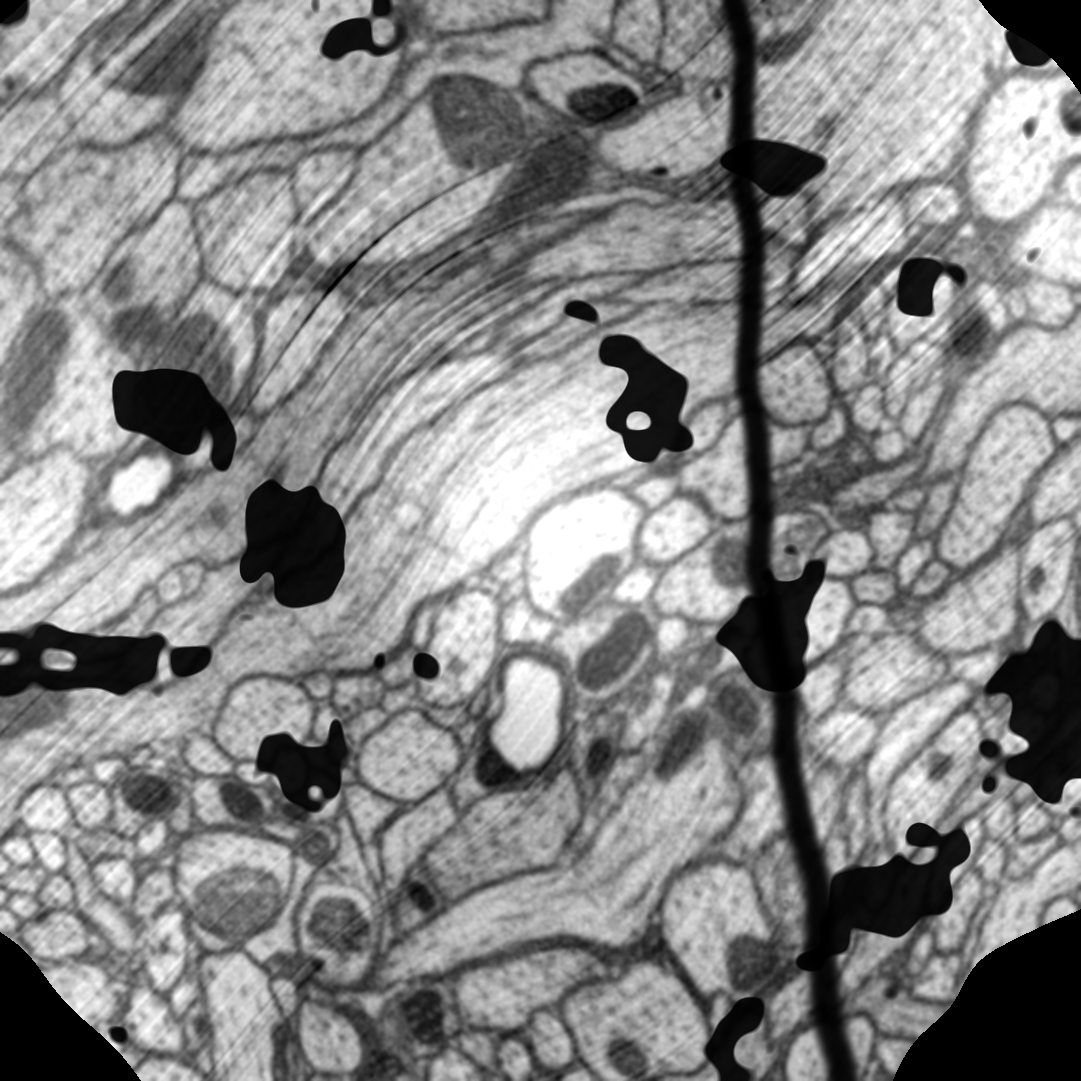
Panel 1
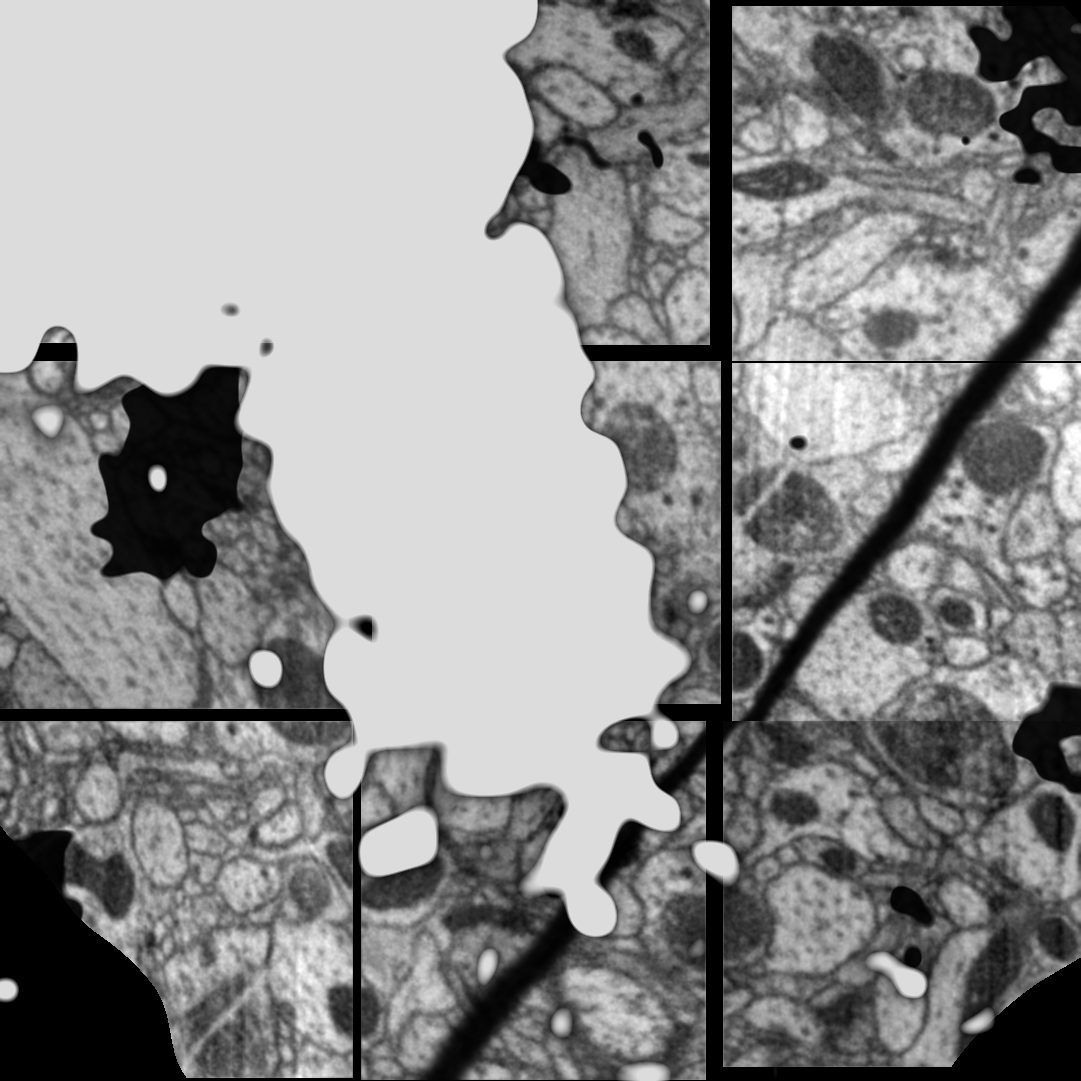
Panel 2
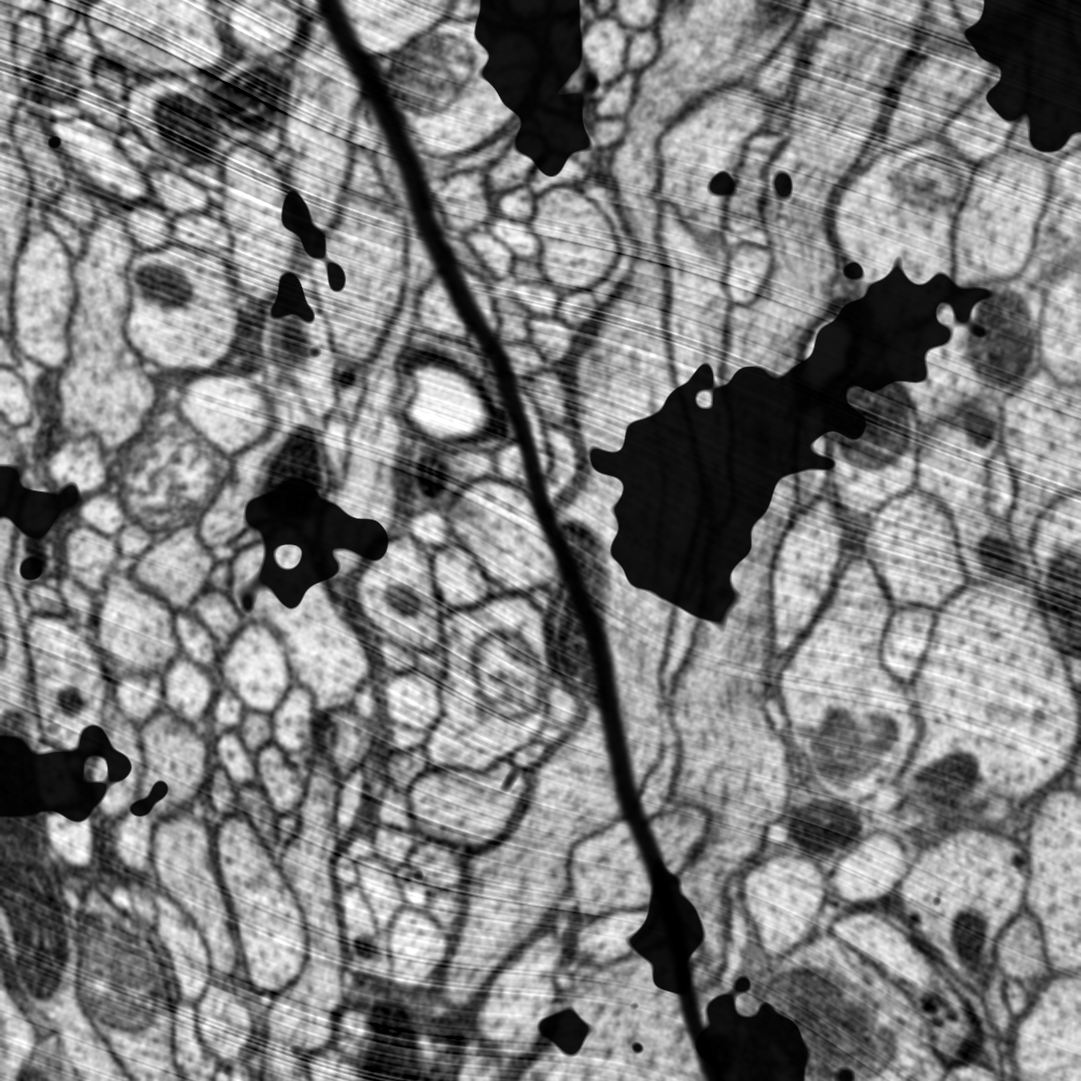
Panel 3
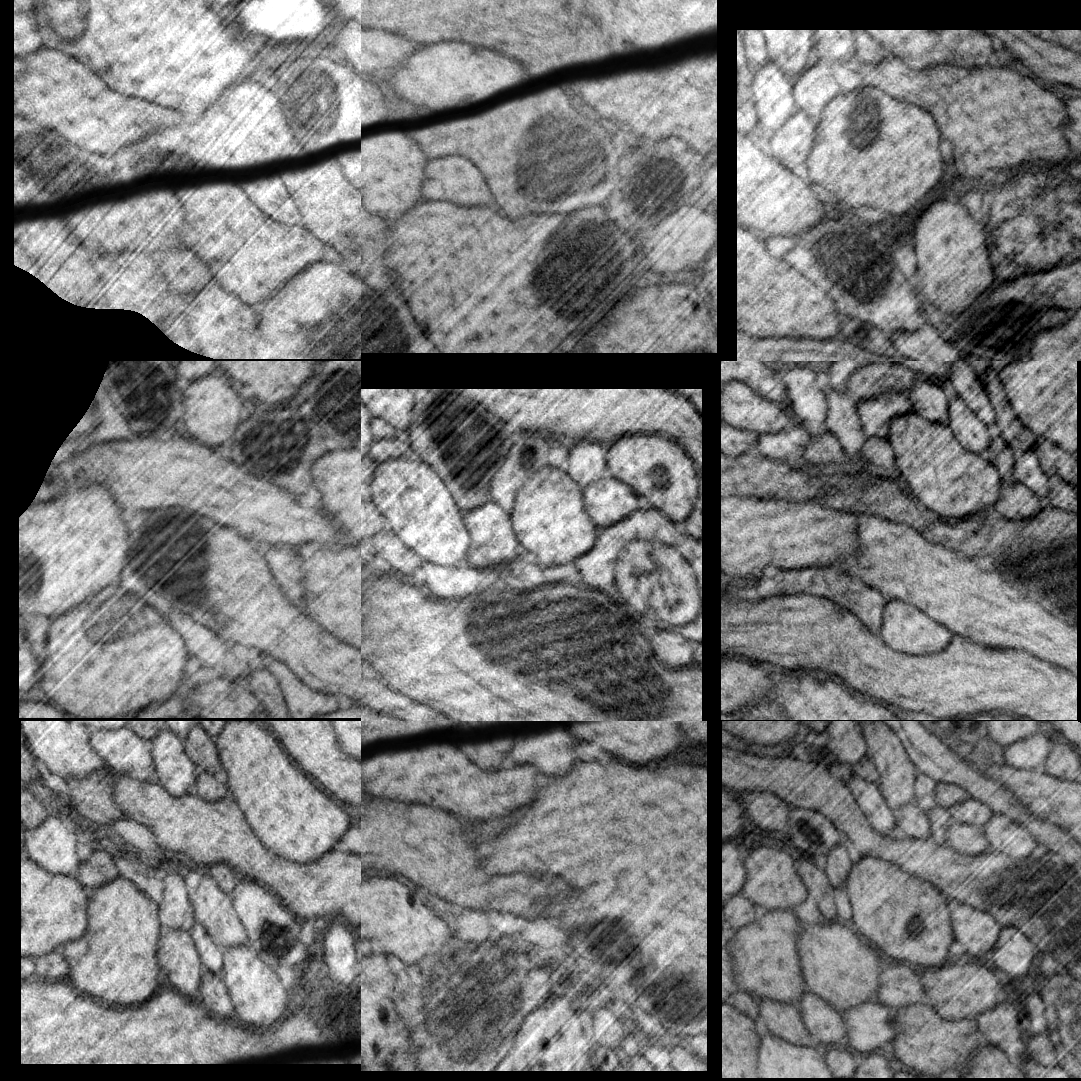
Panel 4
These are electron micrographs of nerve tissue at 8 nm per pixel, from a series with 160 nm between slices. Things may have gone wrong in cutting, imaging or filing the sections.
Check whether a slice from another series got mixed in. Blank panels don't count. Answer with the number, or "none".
2

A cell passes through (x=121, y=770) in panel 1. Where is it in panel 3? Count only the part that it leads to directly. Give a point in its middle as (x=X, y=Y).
(x=613, y=105)

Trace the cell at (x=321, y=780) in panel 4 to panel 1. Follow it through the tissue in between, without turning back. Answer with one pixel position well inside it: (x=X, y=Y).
(x=977, y=609)

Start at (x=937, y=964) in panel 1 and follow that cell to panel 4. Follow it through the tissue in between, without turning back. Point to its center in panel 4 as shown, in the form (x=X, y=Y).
(x=845, y=742)

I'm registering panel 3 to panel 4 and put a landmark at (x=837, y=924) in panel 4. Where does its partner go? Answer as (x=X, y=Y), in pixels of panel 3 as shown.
(x=98, y=627)

